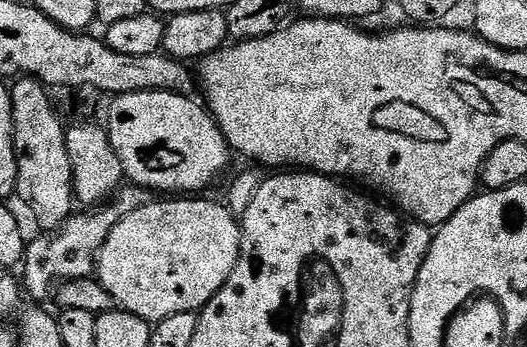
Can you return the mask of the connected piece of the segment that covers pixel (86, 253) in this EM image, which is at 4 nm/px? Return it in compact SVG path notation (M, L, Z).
M126 186L121 189L105 206L99 207L97 210L86 210L83 216L79 214L71 215L70 219L57 229L53 234L42 234L39 240L30 240L26 245L26 255L24 257L24 269L26 268L26 284L24 280L24 292L27 297L30 296L31 301L46 302L55 295L55 291L59 285L65 284L67 280L91 279L96 272L96 261L98 251L104 246L104 242L108 238L108 234L114 229L125 216L135 212L137 208L142 207L144 203L143 193L137 187Z

